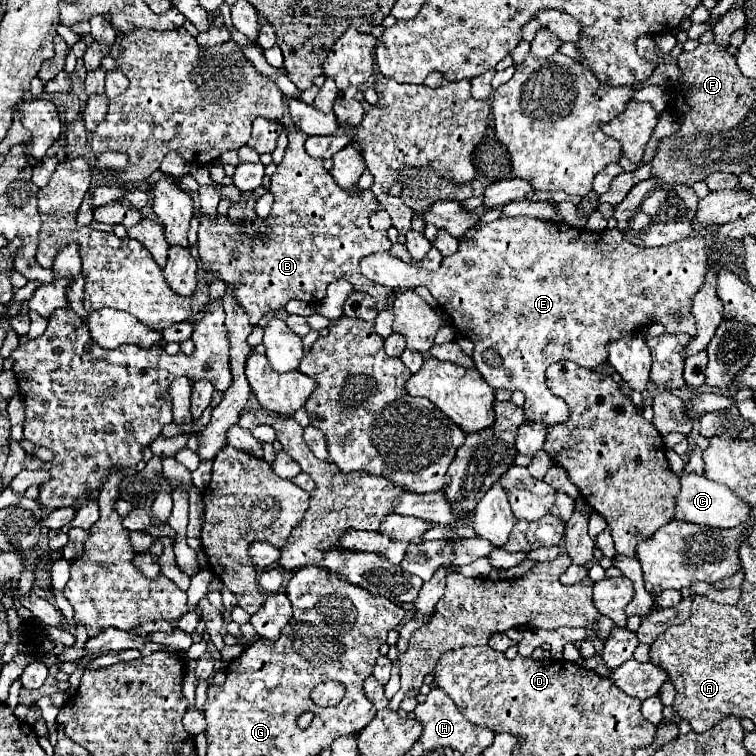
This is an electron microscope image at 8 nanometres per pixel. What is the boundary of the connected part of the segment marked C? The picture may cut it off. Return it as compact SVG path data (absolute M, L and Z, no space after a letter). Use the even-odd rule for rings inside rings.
M685 475L681 477L681 493L673 517L689 523L727 529L727 527L737 527L747 523L751 519L751 507L743 499L739 499L727 485L715 483L705 475Z

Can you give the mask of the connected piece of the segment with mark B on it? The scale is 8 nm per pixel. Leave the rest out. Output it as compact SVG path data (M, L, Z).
M287 127L285 133L289 145L271 177L269 191L275 201L267 219L233 223L227 215L217 213L209 217L203 211L195 213L201 219L197 249L205 281L221 279L233 291L253 327L267 311L283 309L291 299L301 299L309 305L319 303L327 287L337 279L349 281L355 291L369 293L377 303L377 311L387 309L393 289L371 283L359 271L363 257L391 249L387 231L373 231L369 225L369 217L379 211L375 195L371 191L357 191L353 195L339 187L329 171L325 171L323 159L305 153L303 145L309 135L303 135L297 127Z

